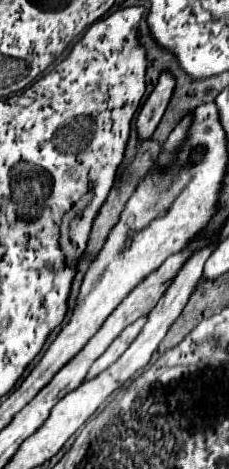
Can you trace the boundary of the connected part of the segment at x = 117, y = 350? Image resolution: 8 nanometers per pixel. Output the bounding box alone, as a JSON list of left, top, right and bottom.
[86,318,146,378]

